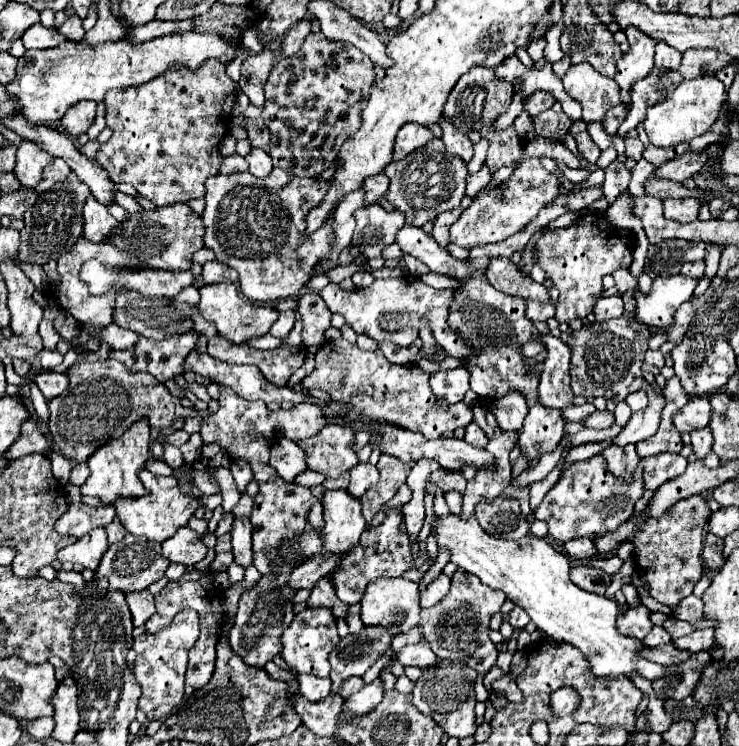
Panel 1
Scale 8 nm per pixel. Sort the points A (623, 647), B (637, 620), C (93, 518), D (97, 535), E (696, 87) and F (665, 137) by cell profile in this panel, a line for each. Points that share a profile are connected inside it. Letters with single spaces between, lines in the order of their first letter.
A
B
C
D
E F

